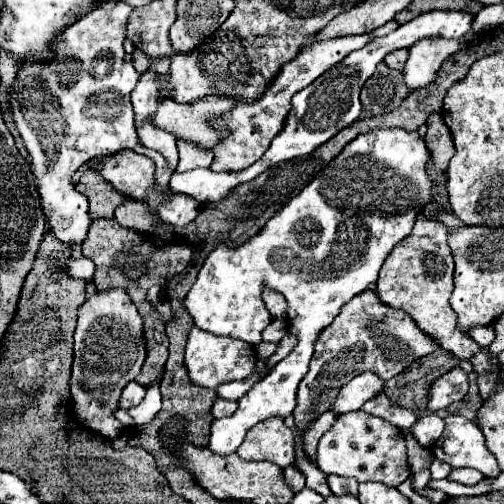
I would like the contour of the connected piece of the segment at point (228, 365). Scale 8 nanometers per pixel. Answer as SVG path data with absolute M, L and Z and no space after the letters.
M196 326L188 334L184 364L188 368L192 382L198 386L214 388L222 382L244 380L254 372L256 362L258 362L256 348L252 348L248 342L242 342L242 340L230 338L230 336L216 336L216 334L210 334L206 330L198 330Z

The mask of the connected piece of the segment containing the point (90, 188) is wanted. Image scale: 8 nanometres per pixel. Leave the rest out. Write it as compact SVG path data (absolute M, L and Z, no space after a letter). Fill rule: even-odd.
M90 166L82 174L80 182L76 184L76 190L88 198L88 208L90 208L92 220L114 218L114 210L126 200L126 196L118 194L118 190L114 190L110 186L110 182L106 182L98 174L96 166Z

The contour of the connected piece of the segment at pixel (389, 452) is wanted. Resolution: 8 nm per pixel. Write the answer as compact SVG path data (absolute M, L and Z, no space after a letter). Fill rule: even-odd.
M362 410L338 416L336 424L318 442L316 464L324 474L352 476L358 482L382 482L386 486L398 486L410 476L406 462L406 444L398 428Z

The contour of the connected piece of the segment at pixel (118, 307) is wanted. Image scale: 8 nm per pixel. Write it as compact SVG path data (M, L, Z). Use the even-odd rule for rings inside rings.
M108 290L88 298L78 312L78 326L74 330L74 364L70 376L72 406L78 420L108 440L116 438L122 430L122 424L114 418L118 398L126 382L140 374L144 358L146 344L142 338L142 318L128 294L124 290Z

